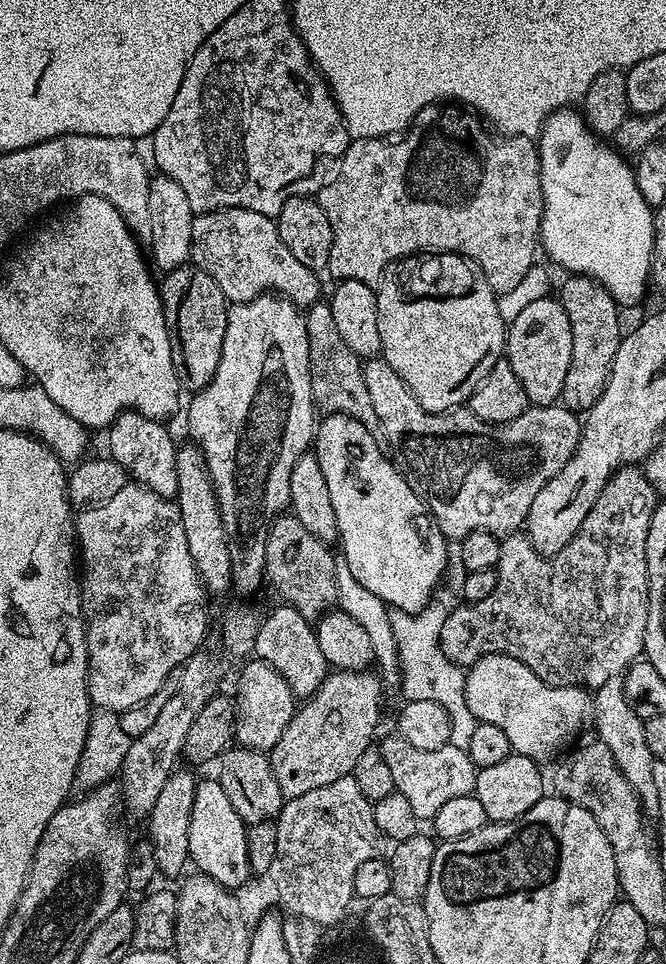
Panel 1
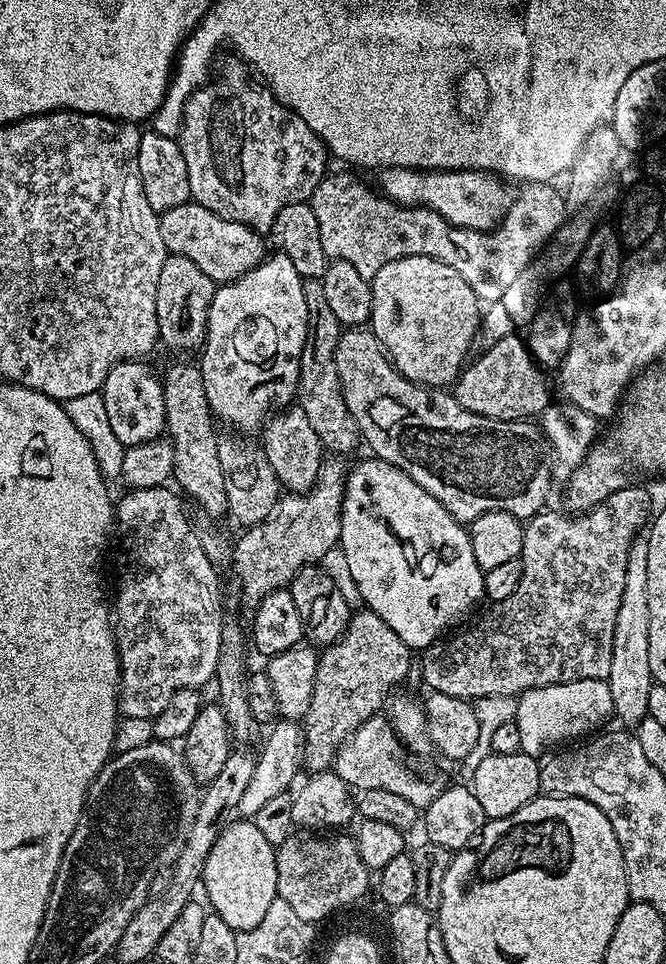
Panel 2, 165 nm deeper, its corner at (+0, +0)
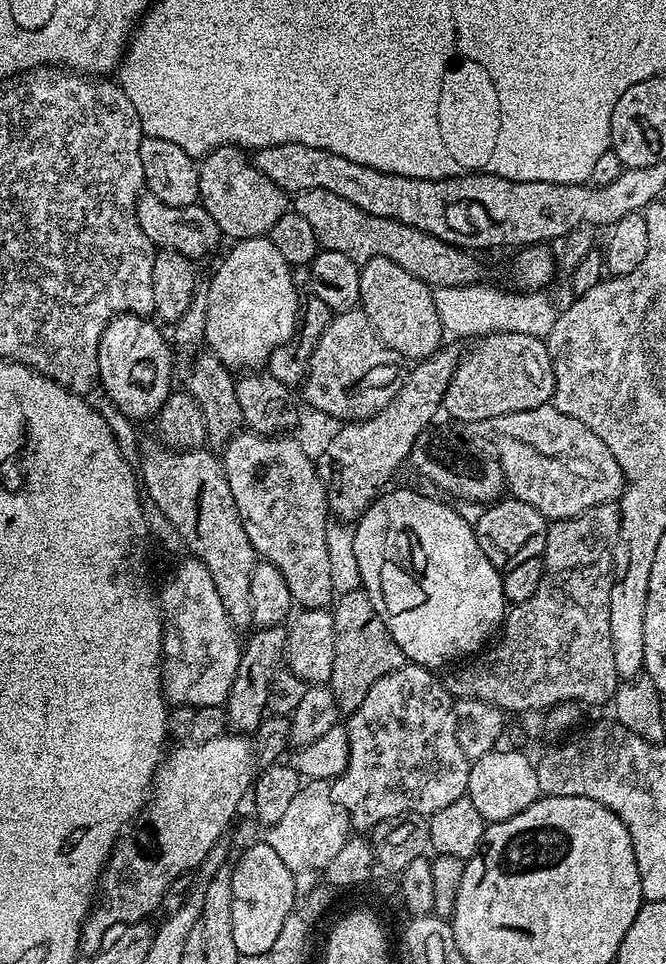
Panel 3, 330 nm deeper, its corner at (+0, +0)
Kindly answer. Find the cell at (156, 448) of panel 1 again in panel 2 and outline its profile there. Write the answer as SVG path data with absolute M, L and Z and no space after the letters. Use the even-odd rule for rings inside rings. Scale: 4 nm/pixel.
M121 360L106 374L102 395L106 402L106 414L110 417L110 426L125 448L139 444L150 444L165 435L164 385L161 377L152 373L148 362L140 360Z

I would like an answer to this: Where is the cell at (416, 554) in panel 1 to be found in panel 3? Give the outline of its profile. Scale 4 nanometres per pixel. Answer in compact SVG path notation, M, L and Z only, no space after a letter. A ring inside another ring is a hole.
M396 488L385 490L372 501L359 520L355 521L352 541L354 542L354 558L358 558L358 574L360 582L365 592L367 592L370 602L374 602L374 610L386 622L386 630L390 630L390 638L398 642L398 650L402 650L405 661L413 664L420 664L423 668L440 670L447 660L452 660L455 656L468 658L481 651L497 635L498 629L504 622L506 609L509 607L508 600L504 597L504 577L501 569L495 568L482 554L482 546L478 546L476 541L476 529L455 507L443 504L440 500L435 500L432 496L423 496L420 492L415 492L412 488Z

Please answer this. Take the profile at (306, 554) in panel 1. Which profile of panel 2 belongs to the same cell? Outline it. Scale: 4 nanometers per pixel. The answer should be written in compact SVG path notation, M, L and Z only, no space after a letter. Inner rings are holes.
M240 434L220 436L218 458L222 462L222 474L226 478L226 502L228 516L234 518L244 528L252 528L272 515L276 501L282 495L280 479L274 474L274 466L266 458L263 447L252 445L248 438Z

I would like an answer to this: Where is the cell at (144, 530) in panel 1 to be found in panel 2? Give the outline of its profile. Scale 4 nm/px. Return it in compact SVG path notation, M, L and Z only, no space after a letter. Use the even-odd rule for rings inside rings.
M168 486L133 488L125 493L114 504L114 532L117 537L120 535L120 548L124 551L124 569L120 572L116 596L114 592L114 631L120 654L118 712L124 718L153 721L170 706L176 692L187 688L203 689L203 684L215 677L226 617L220 601L217 565L206 558L200 536L192 529L180 505L181 497Z

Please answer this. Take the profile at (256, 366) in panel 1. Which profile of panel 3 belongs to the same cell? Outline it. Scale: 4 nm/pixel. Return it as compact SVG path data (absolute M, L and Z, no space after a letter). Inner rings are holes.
M267 236L237 240L216 268L206 295L206 334L204 344L228 368L248 370L267 361L277 345L291 338L298 327L302 304L296 300L293 269L278 254Z

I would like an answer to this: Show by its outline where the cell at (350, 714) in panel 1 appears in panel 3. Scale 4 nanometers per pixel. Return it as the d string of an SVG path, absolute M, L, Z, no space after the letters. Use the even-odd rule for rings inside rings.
M363 587L355 588L353 592L339 593L331 614L334 618L334 670L330 670L328 684L337 708L341 713L350 714L362 706L362 698L370 694L370 686L374 686L378 678L398 670L406 661L402 650L398 650L398 642L390 638L386 622L382 622L378 610L374 610L374 602L370 602Z

